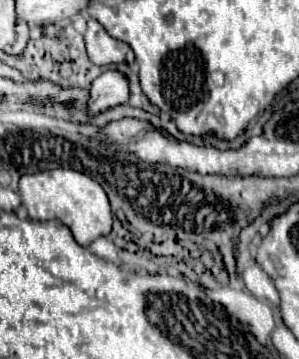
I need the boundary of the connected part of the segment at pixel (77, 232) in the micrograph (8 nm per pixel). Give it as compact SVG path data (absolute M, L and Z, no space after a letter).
M55 168L37 174L23 174L19 178L19 196L29 212L31 220L57 220L65 224L75 242L89 246L95 238L107 236L111 232L113 214L105 190L83 172L71 168Z

